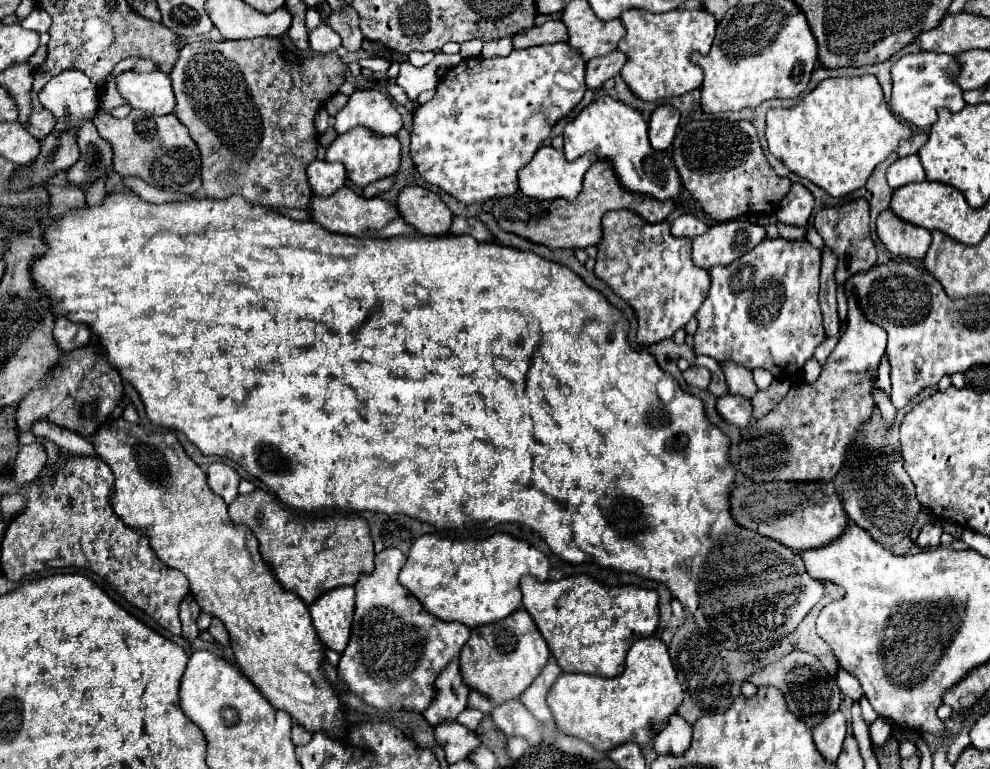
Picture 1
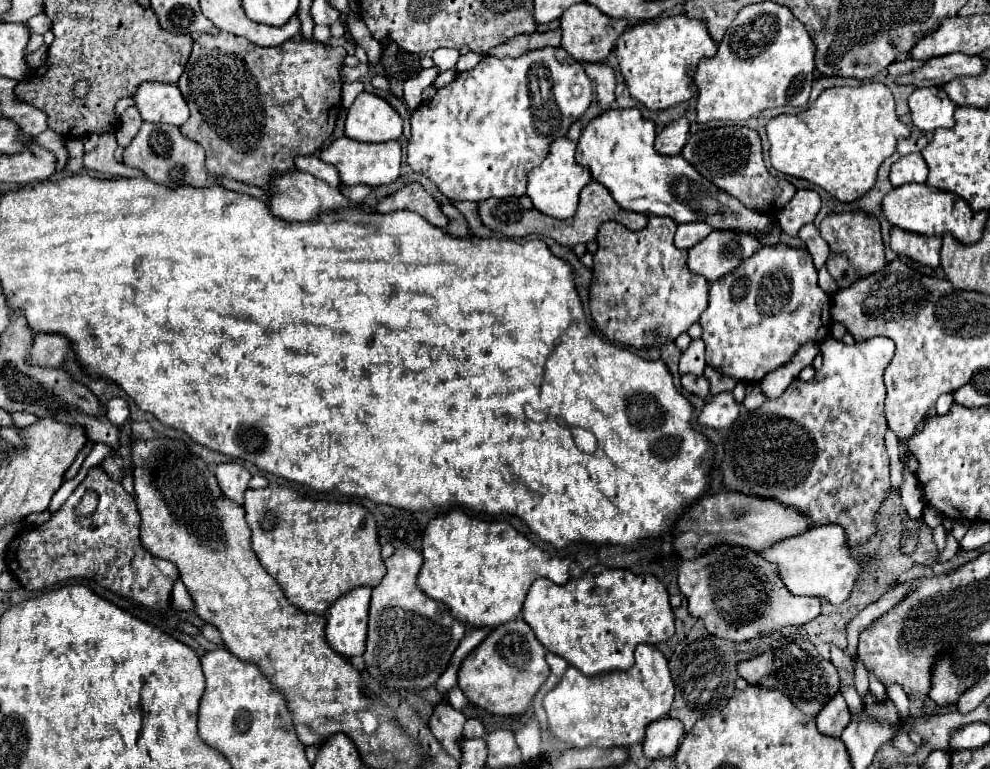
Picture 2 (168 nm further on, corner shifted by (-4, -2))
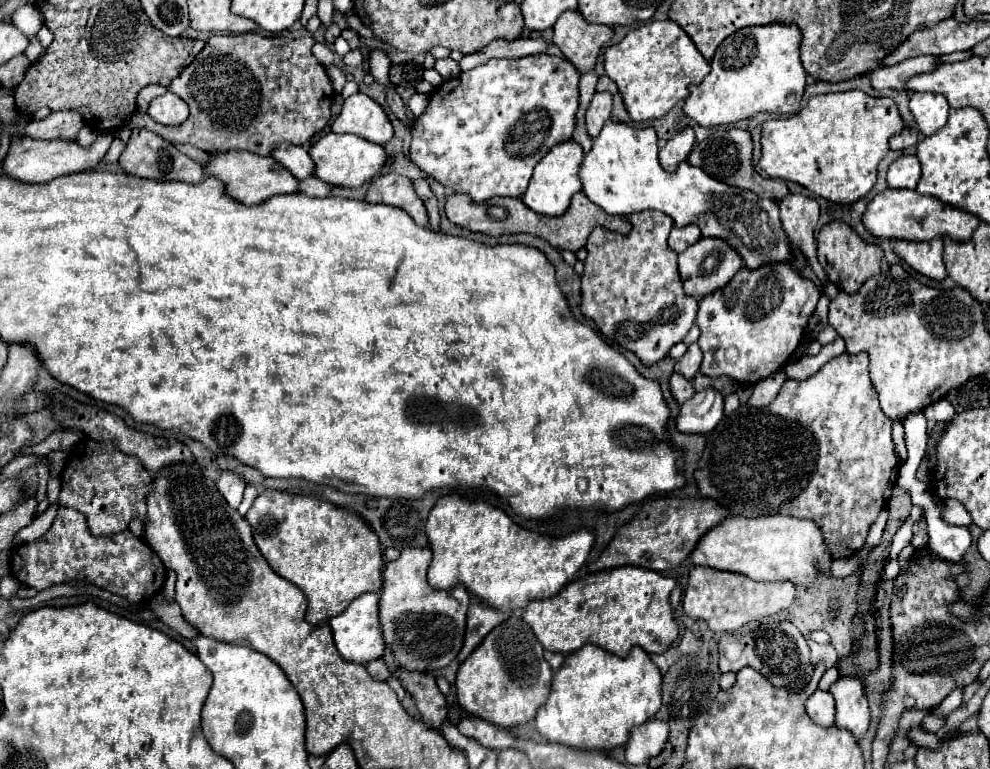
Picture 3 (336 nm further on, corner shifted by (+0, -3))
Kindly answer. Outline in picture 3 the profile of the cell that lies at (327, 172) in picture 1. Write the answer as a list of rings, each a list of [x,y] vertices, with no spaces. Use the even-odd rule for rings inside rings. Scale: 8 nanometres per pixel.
[[[281,142],[273,148],[271,158],[279,162],[285,170],[289,170],[297,180],[305,180],[313,176],[313,160],[303,146]]]

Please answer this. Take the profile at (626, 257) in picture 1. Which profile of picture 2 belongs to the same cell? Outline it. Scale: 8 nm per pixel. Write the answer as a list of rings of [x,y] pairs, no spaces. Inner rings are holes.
[[[653,217],[649,225],[641,231],[631,231],[621,223],[607,221],[599,227],[597,243],[599,249],[595,253],[593,267],[593,283],[591,283],[591,315],[597,327],[611,339],[623,345],[631,345],[635,349],[665,345],[675,341],[681,333],[685,333],[699,315],[707,309],[709,303],[709,281],[703,275],[695,275],[687,267],[687,249],[677,249],[673,245],[677,223],[667,217]]]

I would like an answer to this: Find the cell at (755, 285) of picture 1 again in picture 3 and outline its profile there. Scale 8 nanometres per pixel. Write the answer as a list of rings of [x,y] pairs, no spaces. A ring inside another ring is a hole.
[[[767,264],[757,270],[741,268],[731,280],[731,284],[727,284],[727,288],[713,292],[711,296],[705,296],[699,302],[697,326],[701,328],[699,336],[699,348],[703,352],[701,372],[713,378],[729,376],[743,384],[757,384],[759,380],[775,374],[777,370],[781,370],[781,366],[787,364],[787,360],[801,344],[809,316],[813,314],[819,296],[821,296],[819,288],[811,280],[805,280],[799,274],[795,274],[793,268],[787,264]]]

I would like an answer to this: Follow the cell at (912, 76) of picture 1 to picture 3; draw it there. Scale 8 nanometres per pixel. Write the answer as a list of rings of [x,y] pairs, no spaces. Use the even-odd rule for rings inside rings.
[[[913,94],[909,108],[915,116],[919,130],[925,136],[935,134],[937,130],[941,130],[947,124],[949,104],[947,104],[945,96],[941,96],[941,94]]]

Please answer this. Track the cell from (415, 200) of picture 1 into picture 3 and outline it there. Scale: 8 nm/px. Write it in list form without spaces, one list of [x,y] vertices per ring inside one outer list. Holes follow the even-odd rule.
[[[383,174],[371,180],[371,186],[365,196],[371,204],[389,204],[405,210],[415,224],[427,224],[427,212],[421,198],[415,194],[409,178],[399,174]]]

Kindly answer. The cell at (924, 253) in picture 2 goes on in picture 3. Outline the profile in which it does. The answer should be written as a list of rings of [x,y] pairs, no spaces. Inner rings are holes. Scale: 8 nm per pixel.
[[[933,238],[929,242],[907,242],[897,240],[895,252],[901,260],[905,260],[913,270],[933,280],[945,280],[947,270],[943,264],[943,240]]]

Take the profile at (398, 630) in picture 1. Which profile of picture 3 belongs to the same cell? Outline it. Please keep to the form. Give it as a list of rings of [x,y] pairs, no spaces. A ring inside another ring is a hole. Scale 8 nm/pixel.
[[[405,548],[401,552],[401,558],[395,562],[389,562],[383,578],[383,592],[381,592],[381,602],[379,602],[379,612],[381,612],[381,628],[387,644],[387,660],[395,666],[403,666],[407,670],[419,670],[419,672],[437,672],[445,668],[449,662],[457,658],[457,654],[463,648],[465,640],[465,620],[467,620],[467,608],[469,608],[469,592],[463,588],[463,584],[457,584],[449,590],[437,590],[431,588],[427,582],[427,570],[433,560],[431,548]]]

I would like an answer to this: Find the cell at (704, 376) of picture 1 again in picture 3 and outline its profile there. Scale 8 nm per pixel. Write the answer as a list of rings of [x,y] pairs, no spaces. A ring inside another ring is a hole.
[[[673,372],[673,374],[671,374],[669,384],[671,384],[671,394],[673,394],[673,398],[677,400],[677,404],[683,404],[689,396],[693,396],[693,394],[695,394],[695,390],[693,390],[691,382],[689,382],[687,378],[683,378],[681,374],[677,374],[677,372]]]

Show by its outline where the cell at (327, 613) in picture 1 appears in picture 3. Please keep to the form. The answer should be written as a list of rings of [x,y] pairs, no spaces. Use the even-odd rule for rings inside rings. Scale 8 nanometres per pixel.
[[[361,594],[347,610],[335,618],[329,620],[333,628],[333,638],[339,654],[355,664],[367,664],[371,660],[377,660],[385,652],[381,622],[379,622],[379,594]]]

